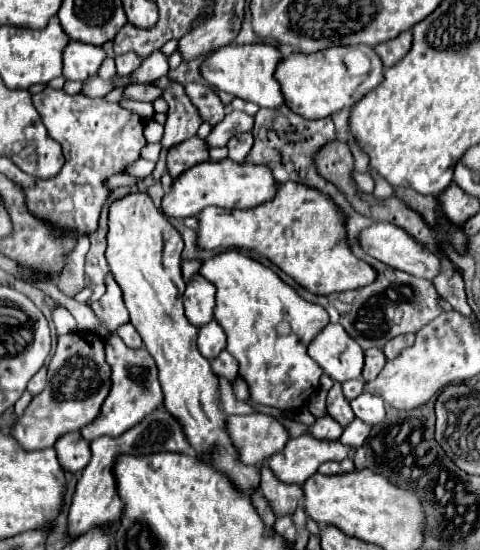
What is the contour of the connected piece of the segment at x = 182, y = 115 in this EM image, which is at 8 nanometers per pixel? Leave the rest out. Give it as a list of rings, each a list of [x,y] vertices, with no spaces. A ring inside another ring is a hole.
[[[166,75],[155,84],[163,91],[163,99],[169,103],[167,121],[165,121],[164,133],[161,137],[163,149],[169,149],[193,137],[203,121],[197,115],[197,111],[193,111],[193,103],[189,103],[189,97],[185,95],[185,89],[181,83],[177,81],[173,83],[171,79],[167,79]]]

